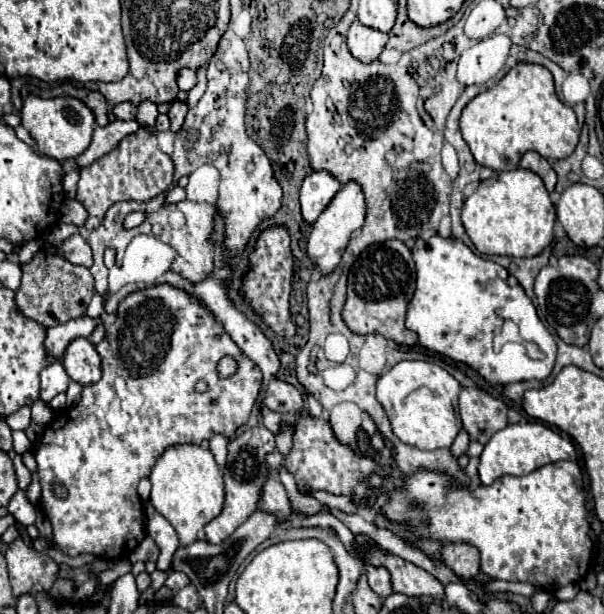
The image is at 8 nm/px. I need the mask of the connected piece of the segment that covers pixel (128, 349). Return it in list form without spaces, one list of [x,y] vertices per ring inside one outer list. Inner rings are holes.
[[[163,283],[133,291],[119,303],[115,317],[115,323],[105,331],[105,339],[95,345],[101,357],[101,379],[83,387],[81,401],[73,409],[55,415],[33,451],[43,491],[39,505],[53,525],[55,543],[71,557],[91,553],[107,561],[127,557],[145,537],[143,503],[137,495],[137,485],[149,477],[157,455],[169,445],[199,445],[213,435],[231,439],[247,423],[261,389],[259,367],[241,353],[215,315],[183,289]],[[223,357],[237,361],[237,371],[225,379],[217,375],[217,363]],[[197,381],[207,383],[205,393],[195,391]],[[53,483],[67,487],[67,499],[53,495]]]

